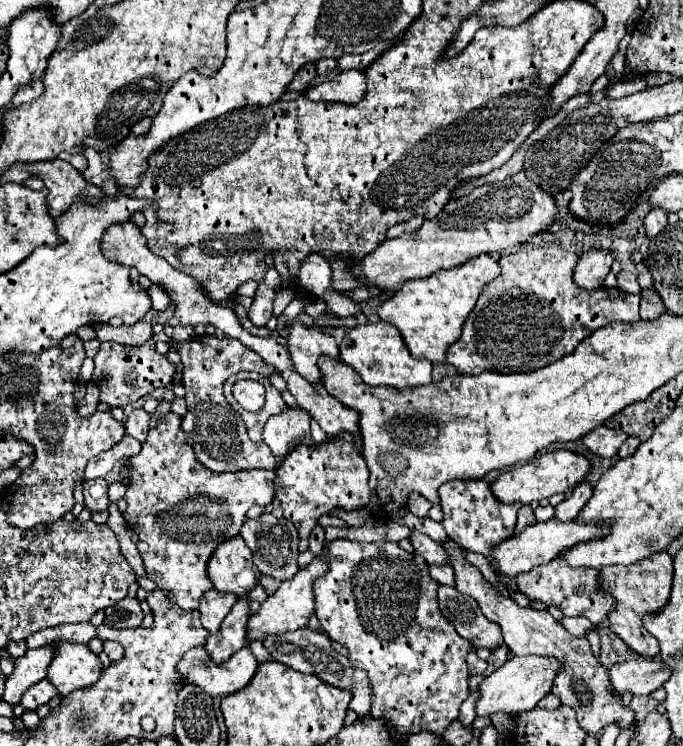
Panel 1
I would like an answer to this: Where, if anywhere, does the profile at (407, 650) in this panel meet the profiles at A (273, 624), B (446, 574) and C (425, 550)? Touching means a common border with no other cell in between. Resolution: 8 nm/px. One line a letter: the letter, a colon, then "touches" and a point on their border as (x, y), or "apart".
A: touches (319, 578)
B: touches (432, 577)
C: touches (422, 557)

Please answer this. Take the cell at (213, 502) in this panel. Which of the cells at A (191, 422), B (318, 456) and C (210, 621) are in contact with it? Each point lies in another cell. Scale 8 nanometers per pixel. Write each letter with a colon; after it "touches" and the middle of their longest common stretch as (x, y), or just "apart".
A: touches (208, 467)
B: touches (273, 484)
C: touches (202, 595)

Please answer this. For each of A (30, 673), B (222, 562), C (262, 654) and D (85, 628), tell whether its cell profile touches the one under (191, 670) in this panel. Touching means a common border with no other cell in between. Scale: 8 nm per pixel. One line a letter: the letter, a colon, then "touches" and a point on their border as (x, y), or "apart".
A: apart
B: apart
C: touches (252, 654)
D: apart

